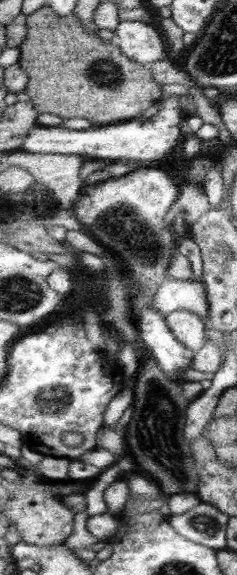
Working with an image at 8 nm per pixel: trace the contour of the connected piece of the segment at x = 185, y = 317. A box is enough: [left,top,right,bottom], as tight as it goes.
[166,310,208,355]

